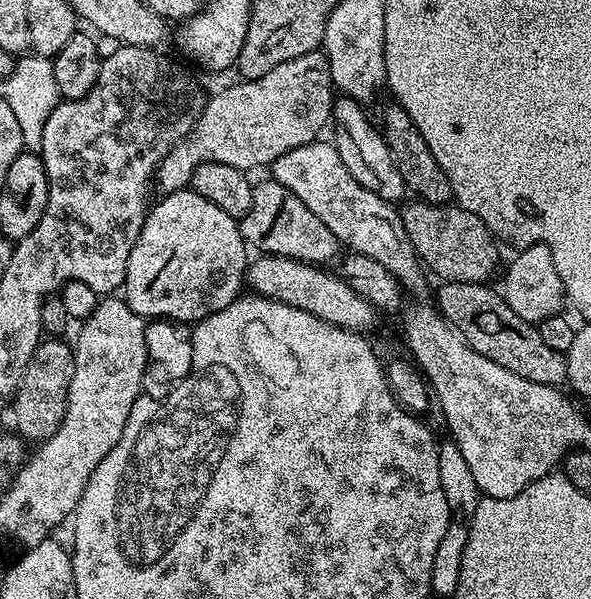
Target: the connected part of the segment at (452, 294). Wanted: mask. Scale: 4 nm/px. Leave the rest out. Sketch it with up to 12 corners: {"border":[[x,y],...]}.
{"border":[[442,282],[438,311],[476,354],[553,388],[565,352],[486,282]]}

